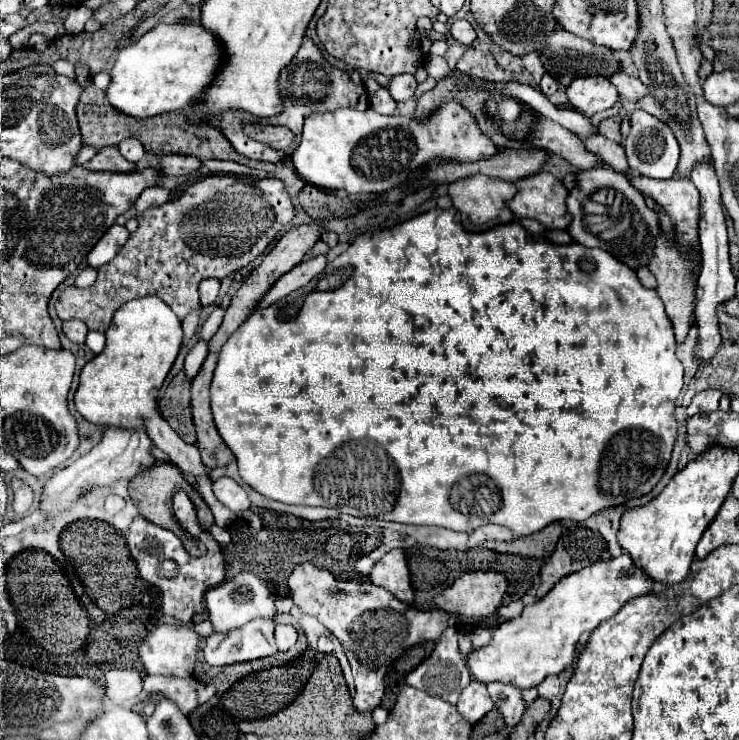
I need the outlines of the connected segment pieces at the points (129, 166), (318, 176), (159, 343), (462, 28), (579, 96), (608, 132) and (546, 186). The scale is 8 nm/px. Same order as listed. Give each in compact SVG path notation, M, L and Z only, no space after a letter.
M102 148L92 160L84 164L86 170L96 170L96 172L132 172L136 166L122 158L118 148Z
M444 100L436 110L430 112L430 116L422 120L410 116L382 116L370 108L364 112L354 108L340 108L334 112L312 114L304 122L302 142L292 154L292 162L298 174L308 184L314 184L318 188L346 190L348 194L382 194L402 184L410 172L430 162L474 162L490 158L492 154L496 154L496 146L486 134L482 134L470 110L456 100Z
M146 296L120 306L120 310L116 310L112 318L110 328L106 330L106 348L80 372L80 384L74 396L74 404L78 412L94 424L120 428L144 426L154 444L168 454L168 460L178 466L182 474L190 474L194 478L194 488L208 504L214 516L214 524L220 528L228 528L236 520L236 516L214 496L212 480L206 476L206 466L200 460L200 450L194 444L186 444L156 412L158 388L162 388L162 382L178 356L182 340L182 322L160 298Z
M454 20L450 26L450 34L452 34L452 38L456 38L458 42L468 44L468 46L476 40L476 30L466 20Z
M604 76L576 78L568 88L566 96L570 104L584 116L594 116L614 106L618 100L618 90Z
M610 116L610 118L606 118L606 120L602 120L598 124L598 130L600 130L602 136L606 136L606 138L610 138L610 140L620 144L622 142L620 140L620 122L622 122L620 116Z
M538 172L518 180L516 188L518 192L508 202L508 208L518 220L532 218L548 230L566 230L570 224L570 214L566 210L568 190L556 176Z

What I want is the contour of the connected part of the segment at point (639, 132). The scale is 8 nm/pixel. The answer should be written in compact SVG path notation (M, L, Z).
M634 110L630 116L630 124L632 124L632 130L624 140L624 150L626 150L630 170L658 180L672 178L680 158L680 146L672 134L672 128L666 122L658 120L656 116L648 114L646 110Z

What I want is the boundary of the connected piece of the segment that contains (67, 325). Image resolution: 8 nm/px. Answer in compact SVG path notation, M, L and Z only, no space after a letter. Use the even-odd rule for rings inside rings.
M68 320L62 324L62 330L66 334L66 338L70 338L72 342L76 344L84 344L86 340L86 334L88 334L88 328L84 322L78 322L78 320Z

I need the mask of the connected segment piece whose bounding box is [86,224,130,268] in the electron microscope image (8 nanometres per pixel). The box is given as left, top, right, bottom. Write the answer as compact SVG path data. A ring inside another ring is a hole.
M114 224L114 226L98 240L98 244L92 248L92 252L88 254L88 258L86 258L88 266L90 266L90 268L100 268L100 266L108 264L108 262L118 254L118 250L126 244L128 236L130 236L130 234L128 234L128 230L126 230L124 226Z

